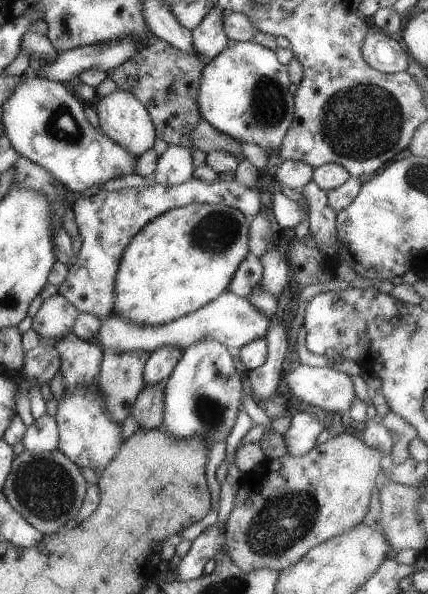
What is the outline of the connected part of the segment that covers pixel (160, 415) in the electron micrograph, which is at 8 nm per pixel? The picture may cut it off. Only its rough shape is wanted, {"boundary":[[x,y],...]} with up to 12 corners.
{"boundary":[[167,382],[145,386],[132,418],[141,430],[164,422]]}

